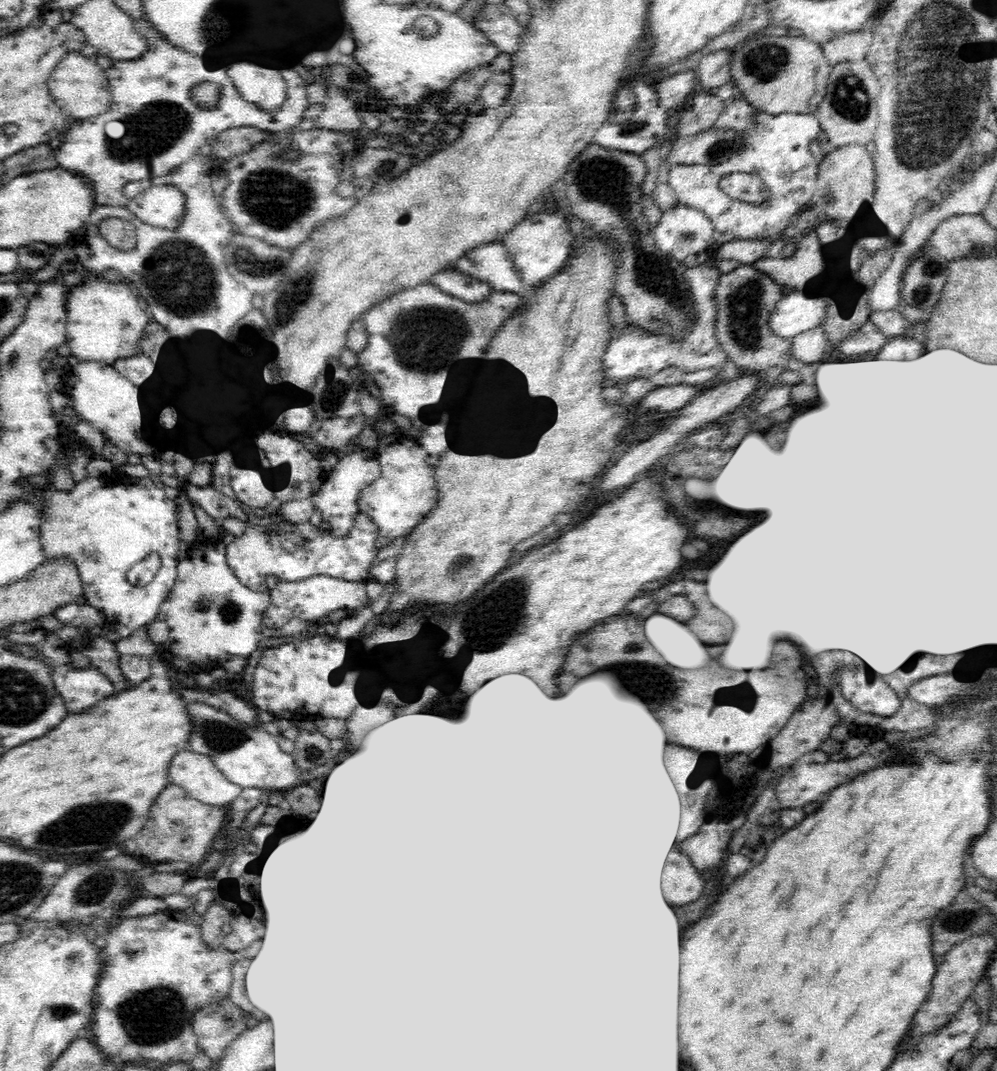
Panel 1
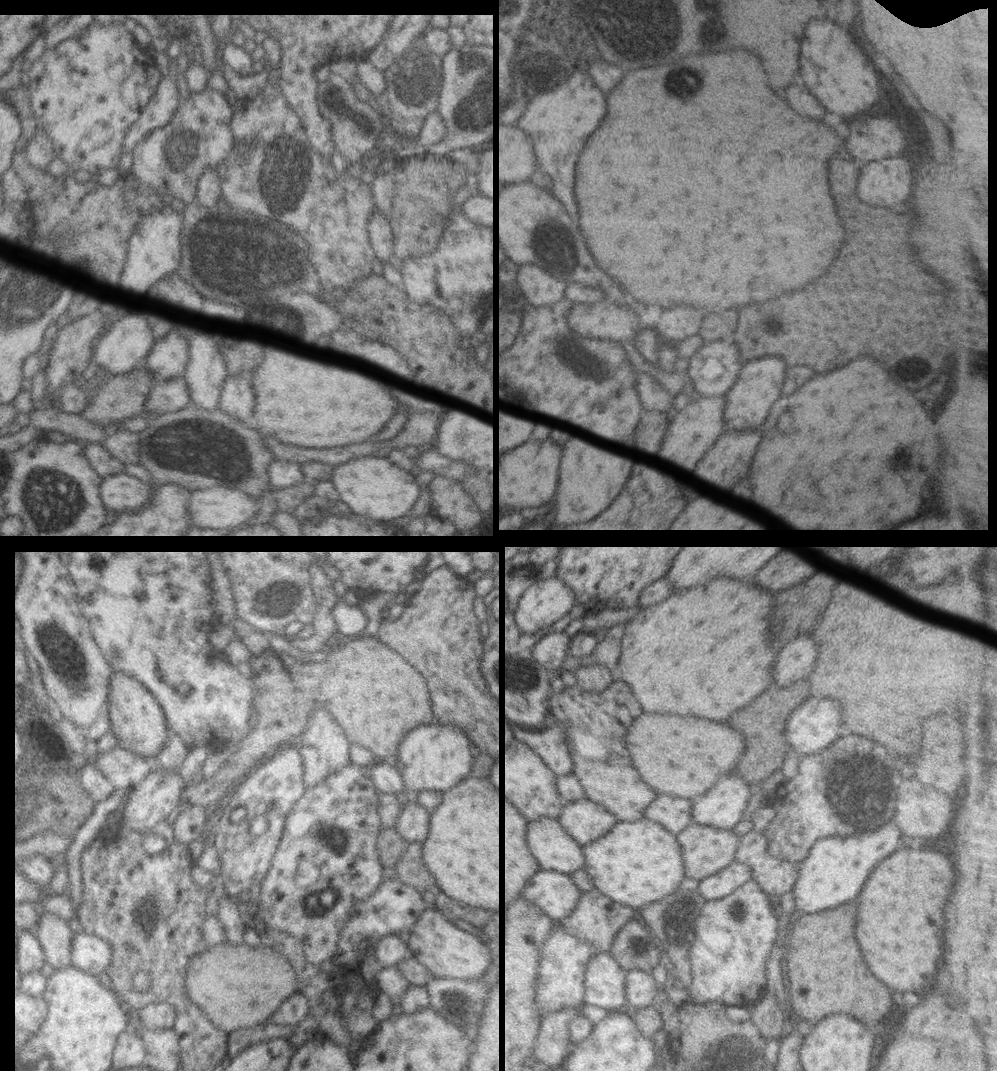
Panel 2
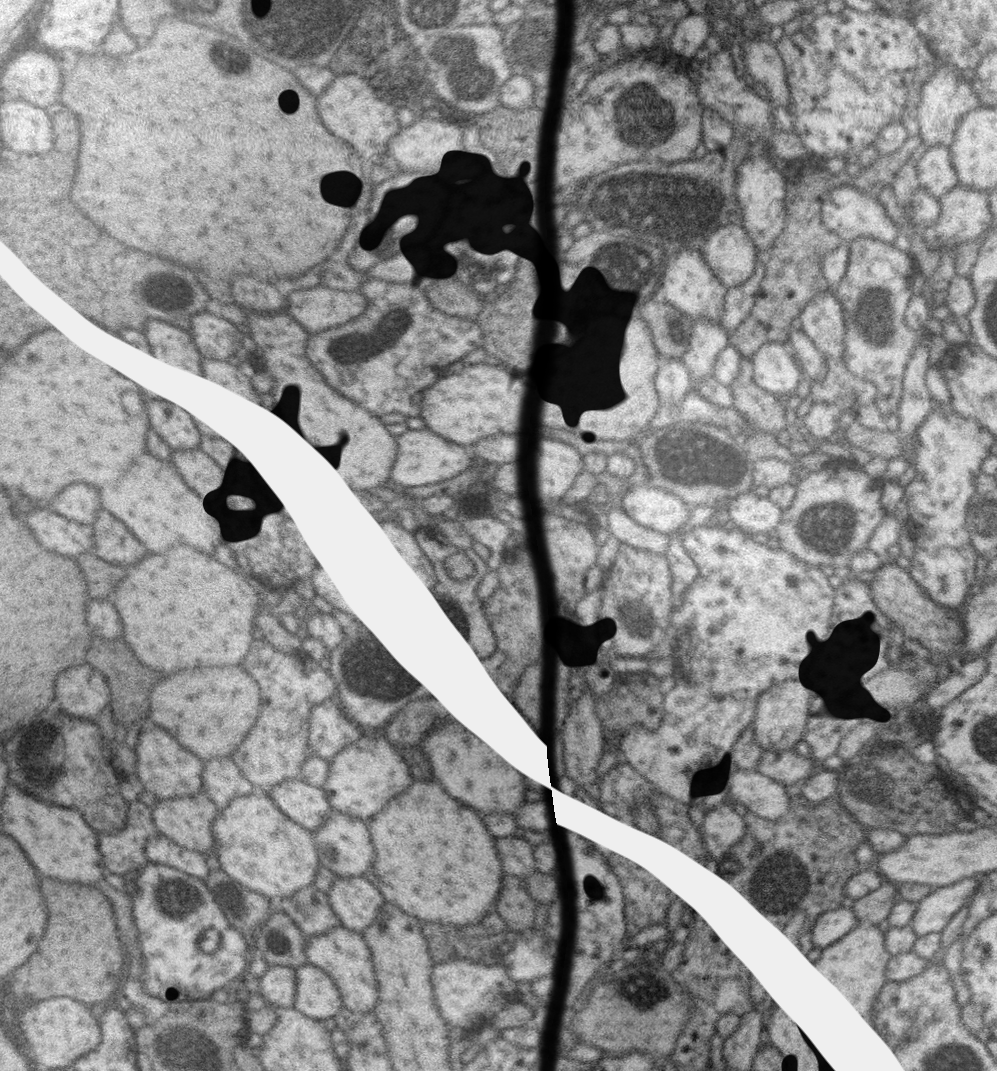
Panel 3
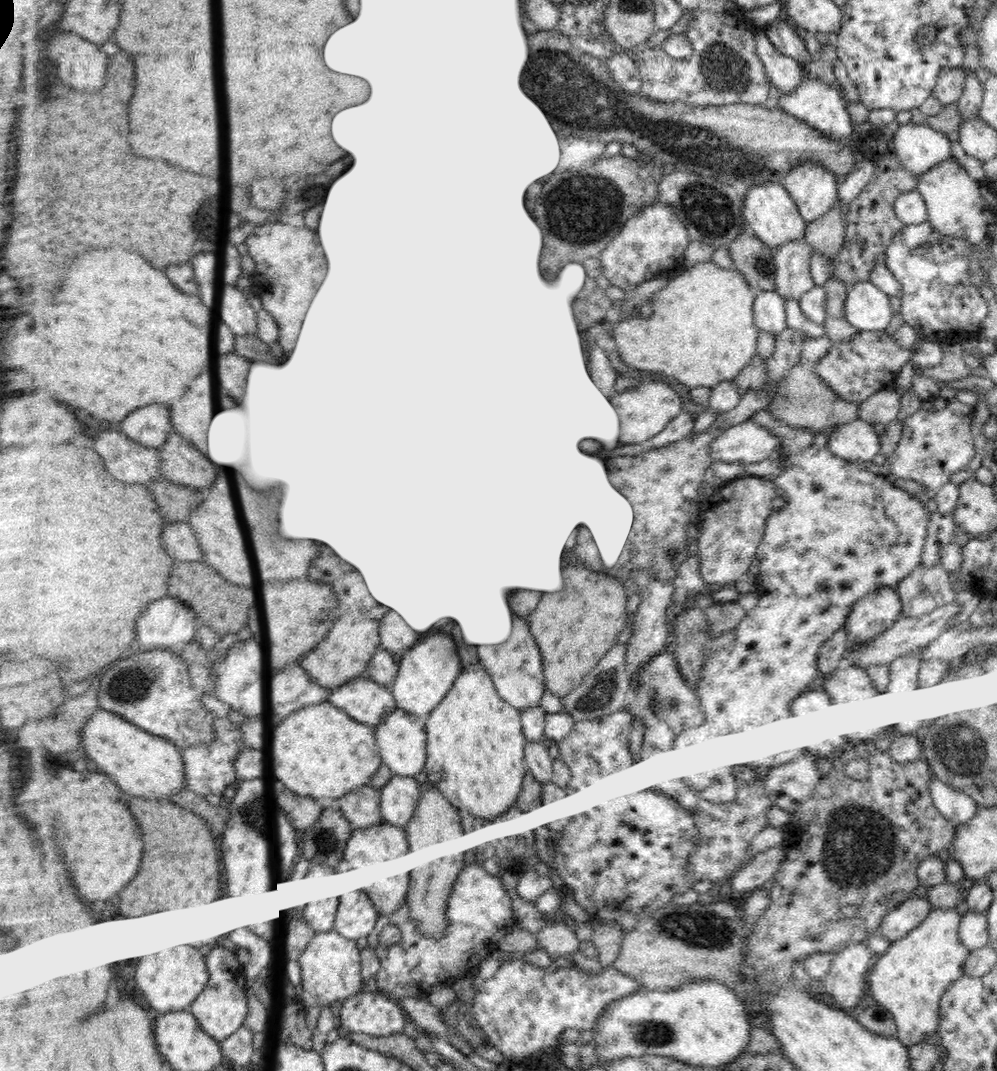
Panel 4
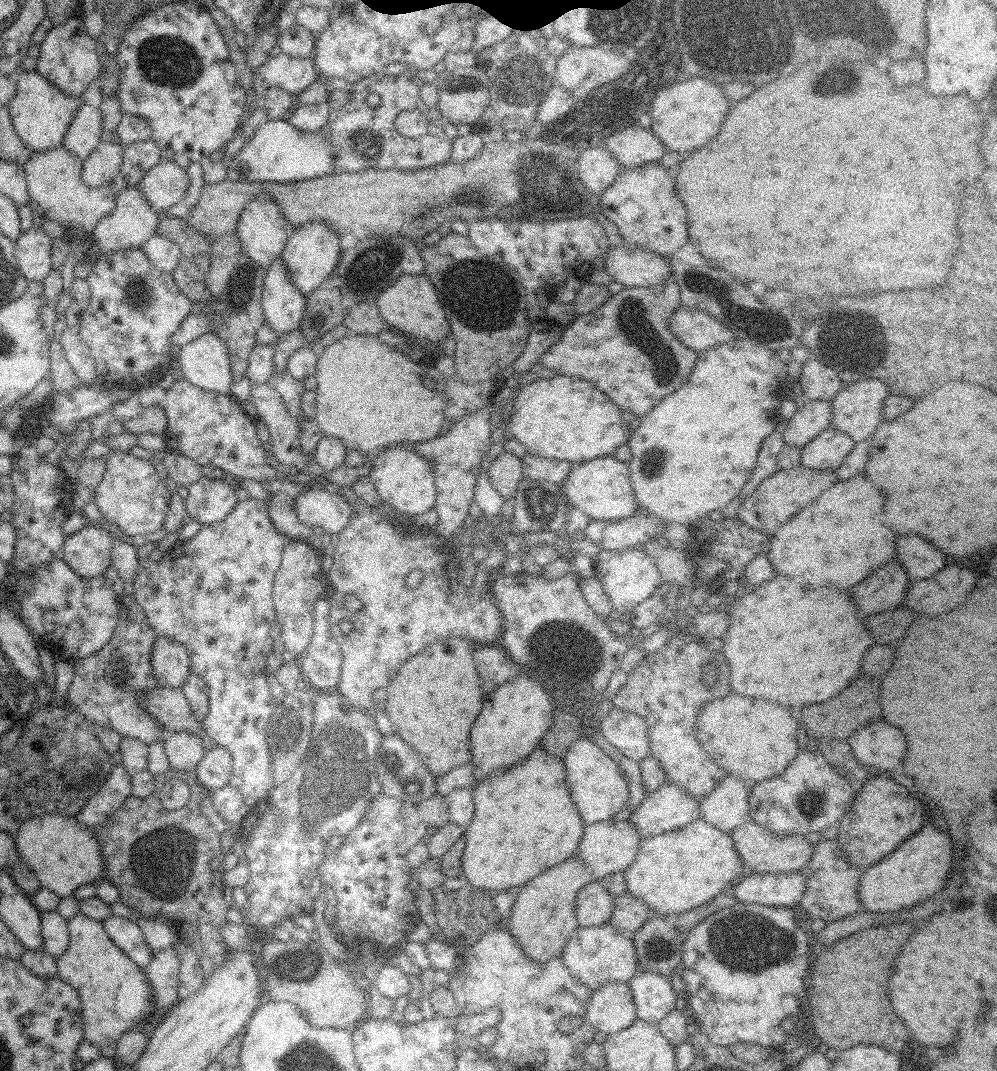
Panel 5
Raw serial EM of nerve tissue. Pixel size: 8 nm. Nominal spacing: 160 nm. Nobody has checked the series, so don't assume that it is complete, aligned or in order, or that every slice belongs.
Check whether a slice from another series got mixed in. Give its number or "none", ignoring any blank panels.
1

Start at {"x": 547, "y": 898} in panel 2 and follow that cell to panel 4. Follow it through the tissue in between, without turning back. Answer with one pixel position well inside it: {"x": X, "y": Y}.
{"x": 398, "y": 798}

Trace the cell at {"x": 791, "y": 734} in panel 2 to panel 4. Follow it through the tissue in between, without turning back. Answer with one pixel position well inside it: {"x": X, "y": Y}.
{"x": 165, "y": 624}

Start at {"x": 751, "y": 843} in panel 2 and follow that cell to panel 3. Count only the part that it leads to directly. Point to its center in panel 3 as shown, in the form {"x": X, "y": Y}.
{"x": 119, "y": 853}

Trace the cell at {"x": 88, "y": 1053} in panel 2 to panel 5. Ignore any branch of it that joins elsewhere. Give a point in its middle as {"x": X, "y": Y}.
{"x": 115, "y": 993}

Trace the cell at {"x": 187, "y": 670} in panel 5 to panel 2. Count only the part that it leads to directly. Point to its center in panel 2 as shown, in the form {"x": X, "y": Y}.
{"x": 136, "y": 719}

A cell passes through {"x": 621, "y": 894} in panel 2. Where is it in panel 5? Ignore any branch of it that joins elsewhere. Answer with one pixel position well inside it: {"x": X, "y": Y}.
{"x": 675, "y": 872}

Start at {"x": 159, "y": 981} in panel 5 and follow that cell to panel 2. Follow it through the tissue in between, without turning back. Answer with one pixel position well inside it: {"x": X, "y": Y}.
{"x": 162, "y": 1052}

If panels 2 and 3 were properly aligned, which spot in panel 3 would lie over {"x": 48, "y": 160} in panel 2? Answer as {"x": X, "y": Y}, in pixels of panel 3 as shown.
{"x": 886, "y": 148}

